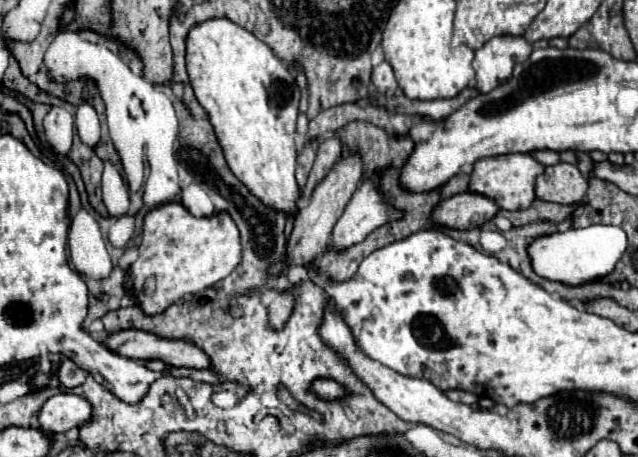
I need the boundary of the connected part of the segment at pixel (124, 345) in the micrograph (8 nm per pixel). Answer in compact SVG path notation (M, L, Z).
M125 329L111 333L103 339L103 347L113 353L129 359L161 359L173 367L191 367L191 369L211 369L211 359L191 341L185 339L165 339L155 333Z

